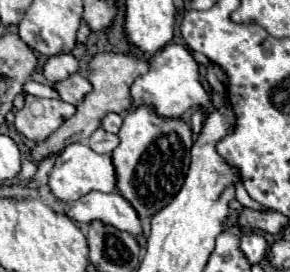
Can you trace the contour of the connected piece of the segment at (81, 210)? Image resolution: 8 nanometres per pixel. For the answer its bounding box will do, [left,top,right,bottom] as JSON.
[66,193,142,235]

